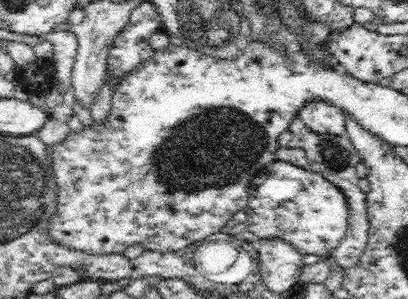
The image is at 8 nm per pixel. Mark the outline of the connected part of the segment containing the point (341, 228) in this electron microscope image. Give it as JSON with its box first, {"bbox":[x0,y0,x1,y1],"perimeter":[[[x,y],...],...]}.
{"bbox":[245,161,348,259],"perimeter":[[[275,161],[252,180],[248,194],[250,202],[245,209],[249,217],[248,230],[260,239],[281,238],[296,247],[301,255],[317,254],[325,259],[348,230],[347,197],[338,186],[310,169]]]}

